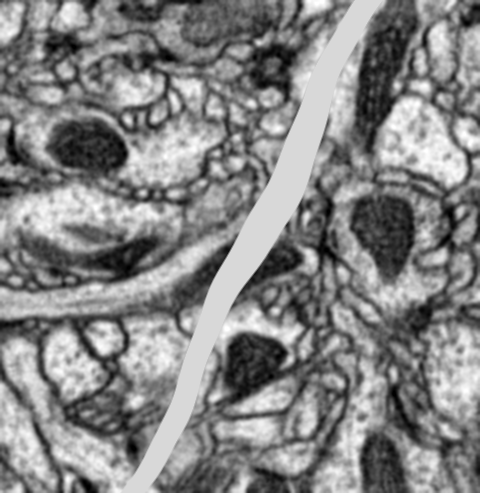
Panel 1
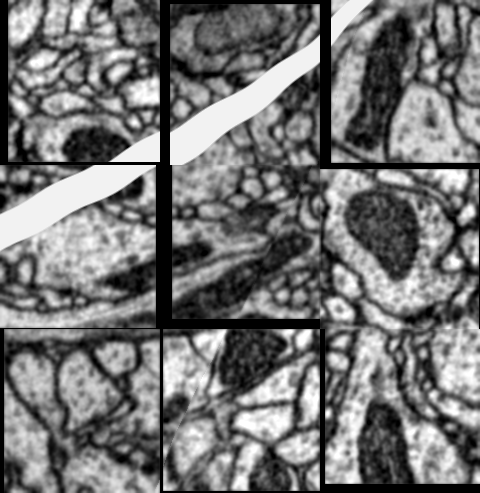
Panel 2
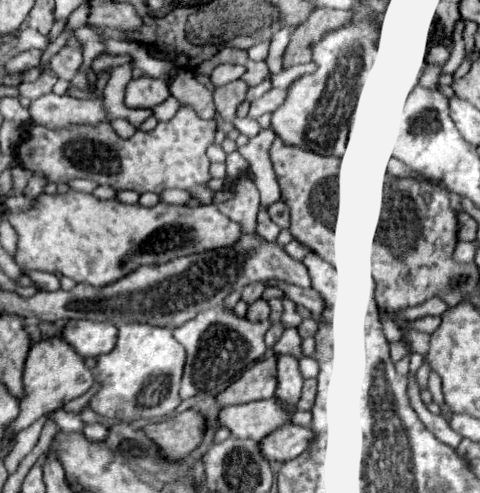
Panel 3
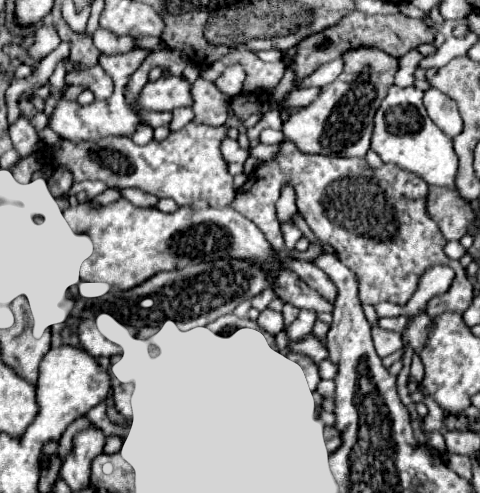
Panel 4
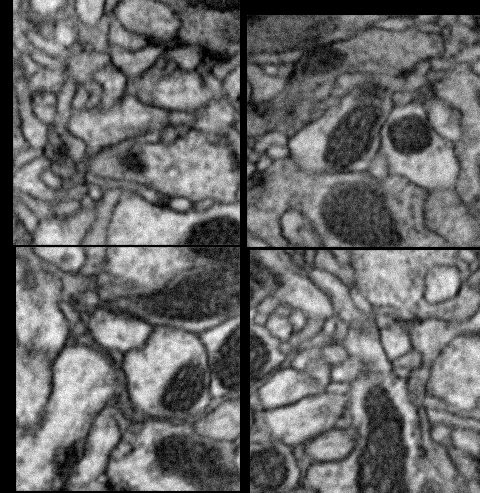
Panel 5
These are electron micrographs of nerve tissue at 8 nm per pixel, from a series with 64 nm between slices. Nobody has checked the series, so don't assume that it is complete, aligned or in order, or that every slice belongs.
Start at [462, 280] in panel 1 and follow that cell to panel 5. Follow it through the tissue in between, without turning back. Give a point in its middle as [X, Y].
[467, 369]

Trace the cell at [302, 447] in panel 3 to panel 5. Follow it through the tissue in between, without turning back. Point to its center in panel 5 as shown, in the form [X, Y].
[337, 445]

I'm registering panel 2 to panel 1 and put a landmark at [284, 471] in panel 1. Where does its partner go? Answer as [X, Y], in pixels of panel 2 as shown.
[285, 463]

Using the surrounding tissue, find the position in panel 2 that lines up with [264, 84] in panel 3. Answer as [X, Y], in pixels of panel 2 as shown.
[295, 109]

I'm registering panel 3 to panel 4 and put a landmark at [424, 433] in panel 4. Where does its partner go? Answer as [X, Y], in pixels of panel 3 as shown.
[440, 435]

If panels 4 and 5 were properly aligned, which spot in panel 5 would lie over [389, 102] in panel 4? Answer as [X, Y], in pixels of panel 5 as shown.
[395, 116]

